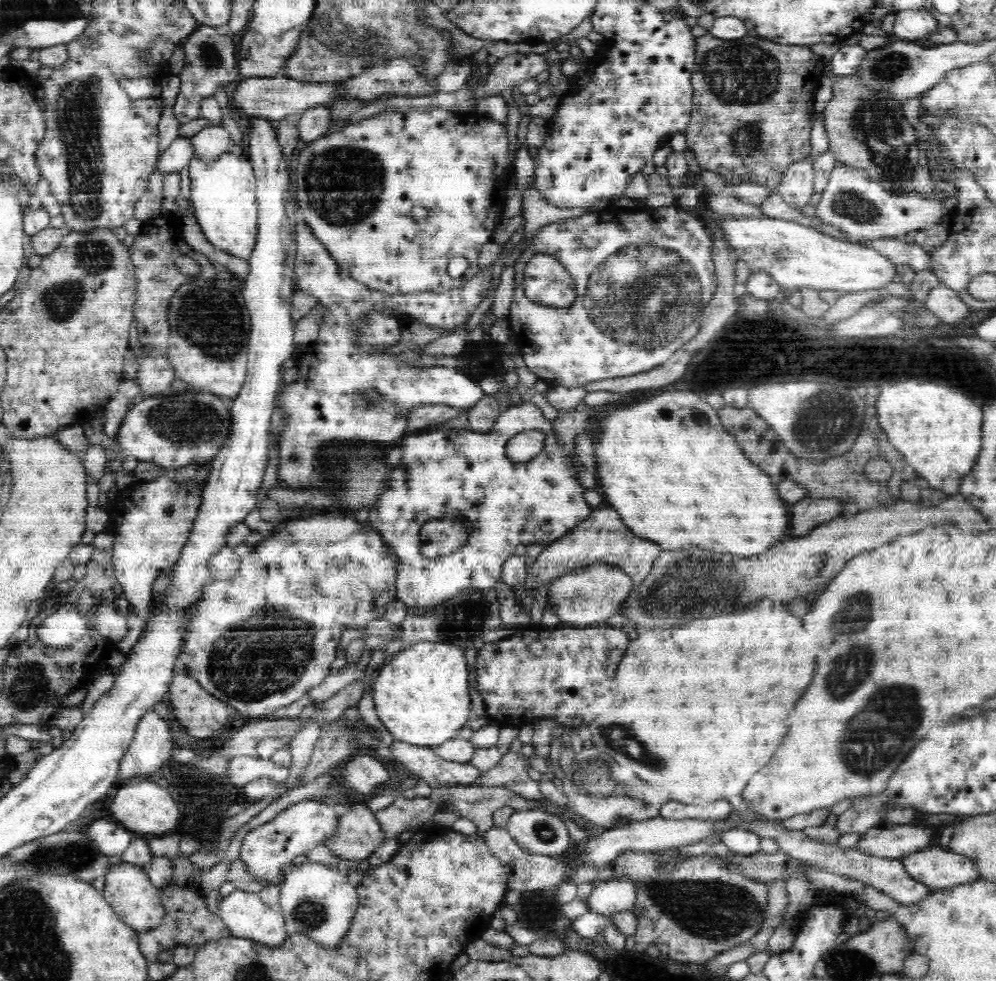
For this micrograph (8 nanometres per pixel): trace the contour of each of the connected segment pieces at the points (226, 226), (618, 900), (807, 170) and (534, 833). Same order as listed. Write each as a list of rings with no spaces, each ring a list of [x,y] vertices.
[[[229,152],[221,154],[220,158],[212,165],[205,165],[202,161],[194,158],[189,167],[190,181],[192,181],[189,199],[193,202],[193,212],[195,212],[196,220],[201,226],[206,241],[227,254],[246,260],[253,253],[258,236],[256,178],[248,158],[240,153]]]
[[[612,878],[600,884],[587,898],[587,907],[596,914],[616,914],[628,911],[635,904],[636,887],[631,878]]]
[[[802,158],[791,163],[783,172],[777,191],[786,203],[802,208],[810,204],[810,198],[815,193],[814,178],[813,158]]]
[[[539,809],[515,810],[504,828],[530,853],[563,856],[573,844],[564,822]]]

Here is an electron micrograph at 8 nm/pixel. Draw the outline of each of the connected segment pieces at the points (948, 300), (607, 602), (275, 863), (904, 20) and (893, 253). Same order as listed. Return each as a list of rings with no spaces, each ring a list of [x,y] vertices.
[[[942,284],[932,287],[925,298],[925,306],[928,306],[941,322],[950,325],[962,322],[972,311],[955,290]]]
[[[604,563],[571,570],[554,578],[549,585],[548,606],[552,607],[560,622],[579,626],[600,624],[618,614],[624,600],[630,596],[630,590],[635,587],[630,576],[620,567]]]
[[[319,798],[304,799],[279,812],[272,820],[247,832],[241,844],[239,859],[248,868],[248,873],[263,882],[270,882],[280,874],[284,866],[292,864],[294,858],[304,856],[310,849],[330,844],[337,833],[338,812]]]
[[[902,10],[896,15],[892,34],[900,41],[922,42],[939,25],[934,15],[926,10]]]
[[[882,238],[881,241],[857,242],[857,244],[874,248],[896,265],[907,264],[915,271],[929,271],[929,254],[926,249],[919,246],[918,242],[908,244],[906,240]]]

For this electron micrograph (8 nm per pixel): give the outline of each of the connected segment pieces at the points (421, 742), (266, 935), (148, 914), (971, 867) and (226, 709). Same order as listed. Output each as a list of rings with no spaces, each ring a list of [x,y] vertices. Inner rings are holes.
[[[420,642],[398,652],[388,664],[381,667],[371,688],[376,713],[388,728],[394,740],[411,745],[435,747],[454,739],[472,717],[472,701],[468,689],[468,665],[465,652],[460,647],[442,642]]]
[[[236,889],[222,899],[219,905],[218,915],[233,936],[247,938],[251,941],[268,945],[270,948],[280,946],[289,935],[285,929],[282,909],[278,904],[270,906],[262,902],[258,893]]]
[[[117,860],[104,876],[104,898],[112,909],[130,928],[138,933],[152,930],[162,922],[165,914],[160,900],[160,892],[146,875],[142,867],[128,865]]]
[[[943,850],[918,851],[900,859],[906,872],[931,890],[950,888],[980,879],[974,860]]]
[[[179,665],[170,682],[173,712],[190,736],[208,738],[224,727],[230,718],[230,706],[212,696]]]

